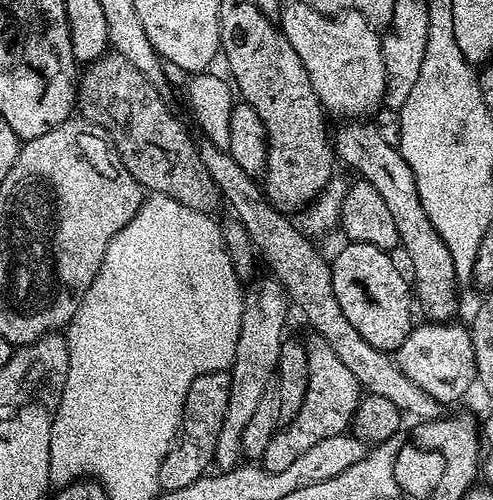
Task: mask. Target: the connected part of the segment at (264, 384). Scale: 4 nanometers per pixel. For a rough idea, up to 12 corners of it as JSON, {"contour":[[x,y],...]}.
{"contour":[[271,275],[248,288],[214,464],[272,388],[289,298]]}

